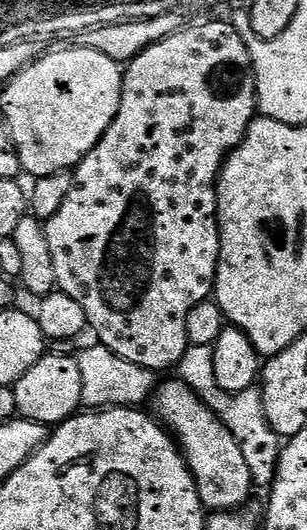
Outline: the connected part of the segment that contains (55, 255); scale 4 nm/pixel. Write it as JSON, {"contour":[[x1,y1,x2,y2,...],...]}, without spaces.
{"contour":[[204,22,201,26,181,28,167,38,147,46,141,54,127,63,124,70,122,104,118,116,106,128,102,140,80,161,72,175,70,196,54,212,45,225,46,240,50,244,50,257,54,259,54,276,59,293,70,296,86,312,91,333,96,333,99,345,110,352,130,360,153,372,179,367,182,356,188,351,187,317,198,304,209,301,216,288,216,269,220,263,220,229,216,223,216,183,228,155,239,146,250,124,257,117,256,75,252,72,252,57,248,42,228,22]]}

